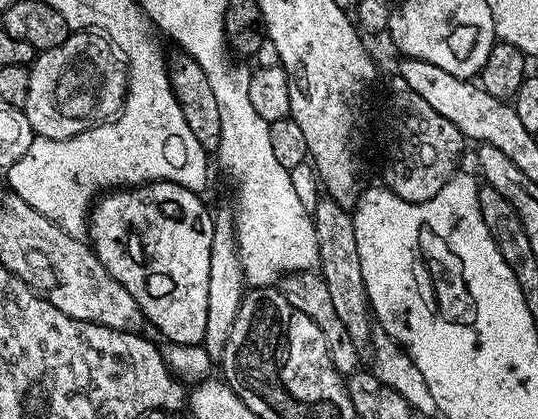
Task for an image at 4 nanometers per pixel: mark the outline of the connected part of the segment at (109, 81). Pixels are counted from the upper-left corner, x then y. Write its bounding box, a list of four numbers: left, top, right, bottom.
[23,31,129,141]

